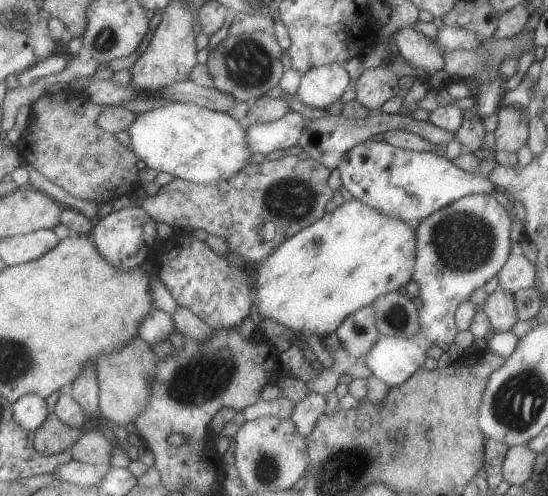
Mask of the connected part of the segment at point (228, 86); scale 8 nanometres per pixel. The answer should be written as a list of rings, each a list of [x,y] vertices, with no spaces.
[[[250,31],[239,35],[228,35],[208,54],[206,62],[214,90],[229,94],[236,103],[252,103],[262,95],[278,87],[284,72],[280,58],[284,52],[272,31]]]

